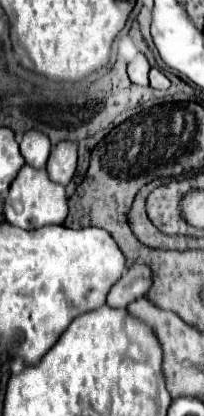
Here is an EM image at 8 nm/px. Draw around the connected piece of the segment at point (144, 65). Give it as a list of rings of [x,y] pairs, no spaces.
[[[139,53],[139,55],[135,57],[135,61],[131,61],[131,63],[129,63],[129,67],[127,67],[131,83],[147,87],[147,85],[149,85],[149,69],[151,69],[151,67],[149,67],[149,63],[147,63],[145,55],[143,55],[143,53]]]

